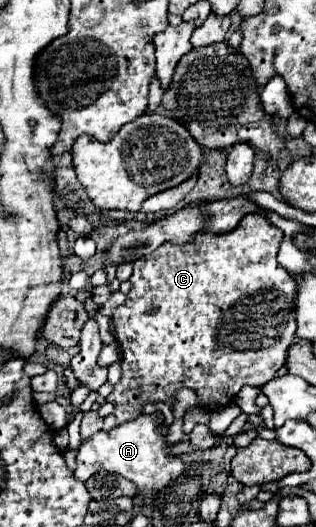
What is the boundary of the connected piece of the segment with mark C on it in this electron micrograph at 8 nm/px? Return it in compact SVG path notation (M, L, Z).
M248 213L248 215L242 217L238 227L228 231L228 233L222 233L222 235L202 233L202 239L194 239L192 243L184 243L184 245L162 243L150 255L144 255L144 257L134 261L134 271L132 271L132 277L128 279L132 283L132 289L126 295L126 301L120 307L116 307L114 315L112 315L112 323L114 323L114 331L116 331L116 341L122 347L122 379L114 385L114 391L108 395L108 401L112 401L116 405L114 415L116 415L118 423L136 419L142 413L142 405L146 405L146 403L156 403L156 401L170 403L172 395L180 387L194 389L198 393L198 399L200 399L198 407L210 409L210 405L220 405L222 407L222 405L232 403L232 399L236 397L240 387L244 387L244 385L262 387L264 383L268 383L274 377L274 373L286 361L288 347L296 339L296 315L294 315L296 307L294 307L294 301L296 301L298 281L284 267L280 267L278 261L276 261L276 253L278 253L280 243L282 243L282 231L278 227L274 227L262 213Z

